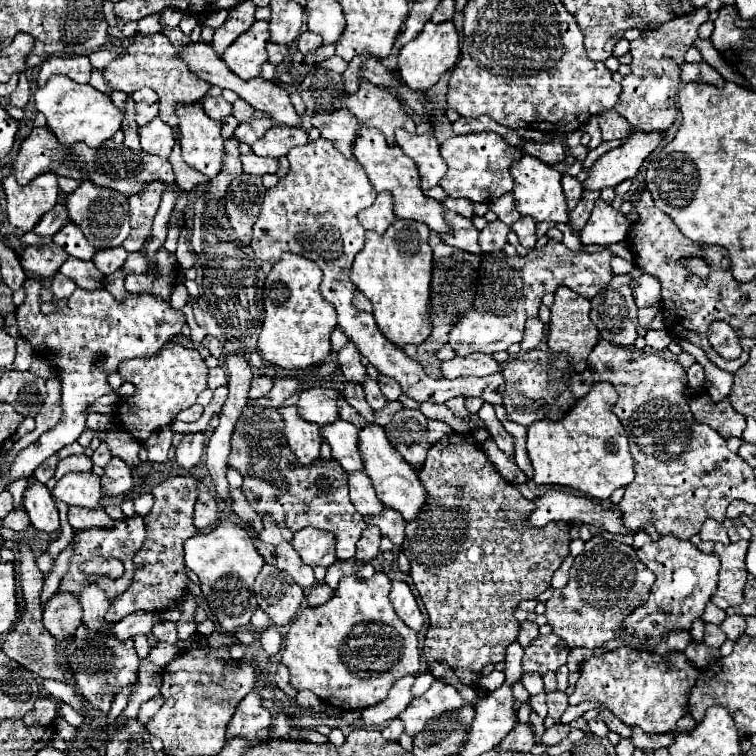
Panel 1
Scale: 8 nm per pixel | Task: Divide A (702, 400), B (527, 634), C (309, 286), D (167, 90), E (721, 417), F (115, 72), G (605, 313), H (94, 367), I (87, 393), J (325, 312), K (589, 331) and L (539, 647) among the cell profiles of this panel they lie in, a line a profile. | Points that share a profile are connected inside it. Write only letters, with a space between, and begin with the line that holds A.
A E
B
C J
D F
G
H I
K
L

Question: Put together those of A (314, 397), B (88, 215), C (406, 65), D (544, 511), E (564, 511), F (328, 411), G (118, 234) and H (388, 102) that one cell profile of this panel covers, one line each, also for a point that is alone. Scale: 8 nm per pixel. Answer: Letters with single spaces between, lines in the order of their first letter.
A F
B G
C
D E
H

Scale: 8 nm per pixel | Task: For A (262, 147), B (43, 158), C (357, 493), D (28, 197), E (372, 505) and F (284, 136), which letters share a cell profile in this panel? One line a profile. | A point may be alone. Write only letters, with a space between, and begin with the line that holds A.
A F
B
C E
D

